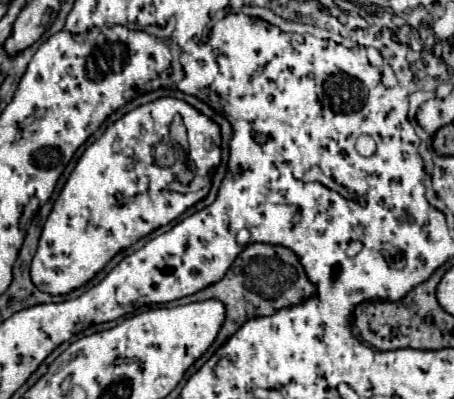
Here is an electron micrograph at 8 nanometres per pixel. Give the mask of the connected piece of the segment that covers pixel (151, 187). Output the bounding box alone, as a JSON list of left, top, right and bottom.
[30,97,220,295]

